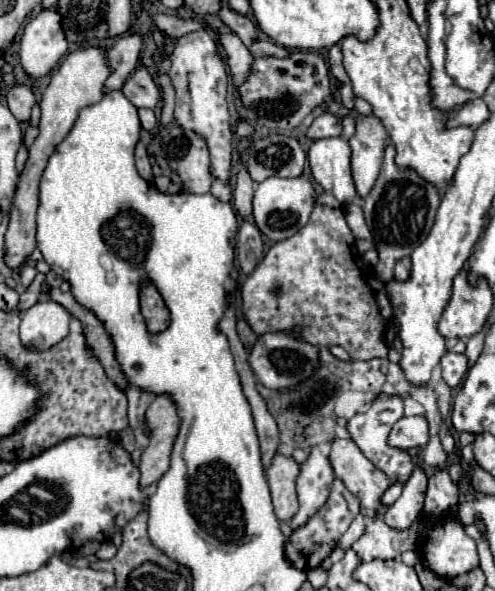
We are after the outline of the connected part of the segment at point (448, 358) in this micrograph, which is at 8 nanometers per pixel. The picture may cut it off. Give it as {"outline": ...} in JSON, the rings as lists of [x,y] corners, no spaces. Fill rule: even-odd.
{"outline":[[[448,351],[442,357],[440,365],[442,365],[442,377],[450,387],[458,387],[468,371],[468,359],[464,355],[458,355],[452,351]]]}

